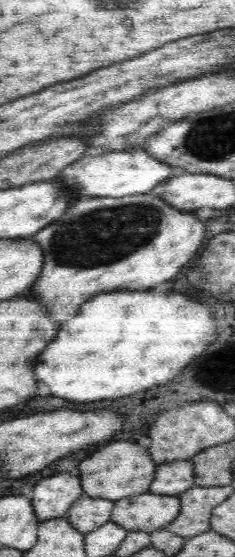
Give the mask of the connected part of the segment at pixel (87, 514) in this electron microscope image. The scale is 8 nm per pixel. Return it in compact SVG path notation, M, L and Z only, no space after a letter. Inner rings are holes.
M81 497L69 507L66 517L73 527L76 527L81 533L87 534L111 521L113 503L114 500Z

